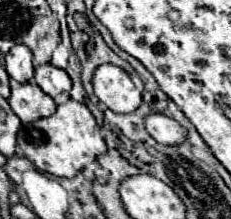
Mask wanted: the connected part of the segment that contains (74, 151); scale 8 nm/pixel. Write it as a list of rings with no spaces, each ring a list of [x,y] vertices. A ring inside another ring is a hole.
[[[74,99],[58,105],[54,115],[24,125],[18,133],[18,145],[24,157],[28,157],[40,171],[54,177],[74,177],[78,171],[106,153],[106,141],[100,127],[96,125],[94,115],[84,103],[78,103]]]

